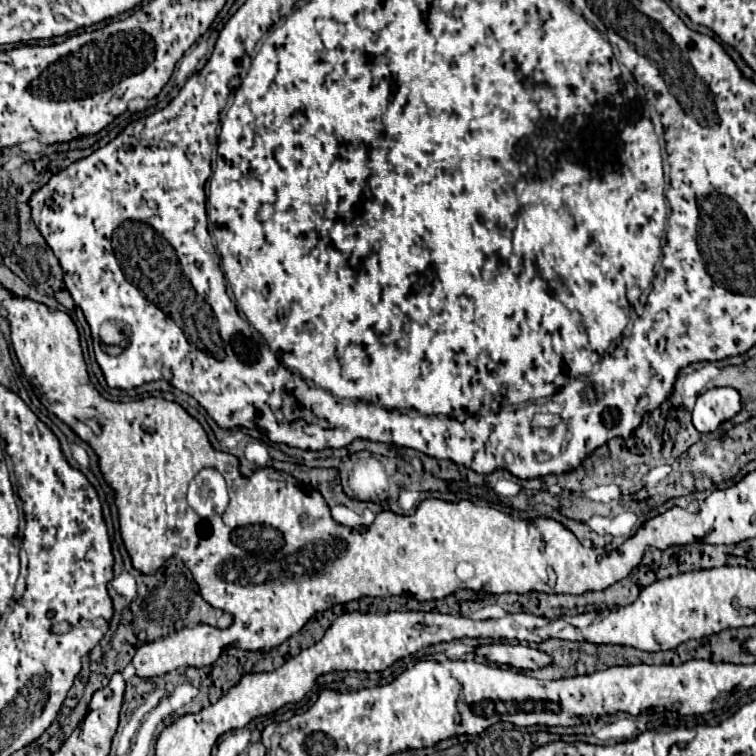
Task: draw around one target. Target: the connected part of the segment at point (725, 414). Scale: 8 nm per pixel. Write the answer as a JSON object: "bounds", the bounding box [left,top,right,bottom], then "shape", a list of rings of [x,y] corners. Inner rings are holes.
{"bounds":[692,387,740,433],"shape":[[[730,387],[720,389],[708,389],[702,393],[696,401],[696,407],[692,411],[694,427],[700,433],[716,431],[718,425],[732,419],[740,411],[740,395],[738,391]]]}

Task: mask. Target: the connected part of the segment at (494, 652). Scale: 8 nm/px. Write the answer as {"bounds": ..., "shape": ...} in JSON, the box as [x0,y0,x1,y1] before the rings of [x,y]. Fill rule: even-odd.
{"bounds":[474,643,548,669],"shape":[[[492,643],[492,645],[480,645],[474,649],[478,657],[484,657],[488,661],[494,661],[498,665],[510,665],[516,669],[538,669],[548,665],[548,655],[540,653],[534,647],[528,645],[504,645],[504,643]]]}

